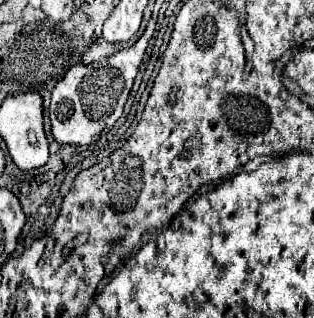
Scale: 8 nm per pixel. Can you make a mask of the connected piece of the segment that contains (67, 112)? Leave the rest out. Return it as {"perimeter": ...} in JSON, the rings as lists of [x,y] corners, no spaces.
{"perimeter":[[[150,20],[148,28],[134,46],[120,50],[114,56],[100,60],[98,64],[88,64],[88,66],[78,64],[70,68],[66,76],[54,86],[52,102],[50,102],[50,122],[52,122],[52,136],[58,144],[90,146],[98,140],[98,136],[106,128],[112,128],[116,124],[116,120],[122,116],[122,108],[132,90],[134,78],[138,74],[138,66],[144,58],[146,46],[154,32],[154,22],[156,20]]]}

